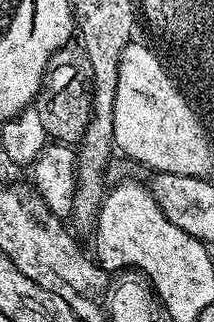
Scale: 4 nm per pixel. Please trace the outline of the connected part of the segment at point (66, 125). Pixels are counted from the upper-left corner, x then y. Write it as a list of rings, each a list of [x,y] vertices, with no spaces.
[[[76,42],[66,43],[49,59],[35,106],[39,121],[50,140],[68,145],[80,143],[93,112],[92,82],[91,61],[87,61],[87,53]]]

